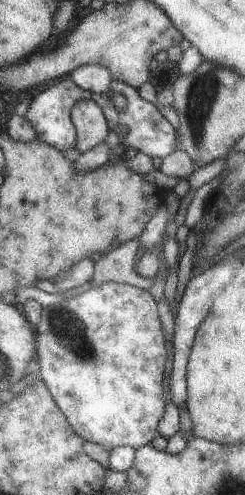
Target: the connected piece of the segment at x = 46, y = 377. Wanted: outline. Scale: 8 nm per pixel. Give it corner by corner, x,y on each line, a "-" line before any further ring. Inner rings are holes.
117,282
85,289
57,305
42,307
33,331
36,339
35,360
40,367
37,375
82,441
98,443
110,452
119,446
137,449
156,437
157,422
165,411
163,367
167,351
156,304
147,290

